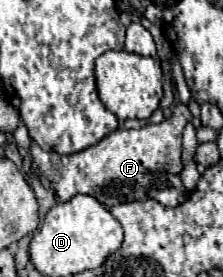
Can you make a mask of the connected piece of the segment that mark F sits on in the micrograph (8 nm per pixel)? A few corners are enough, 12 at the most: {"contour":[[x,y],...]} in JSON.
{"contour":[[190,110],[118,128],[68,156],[30,156],[58,200],[106,208],[148,198],[154,170],[180,174]]}

